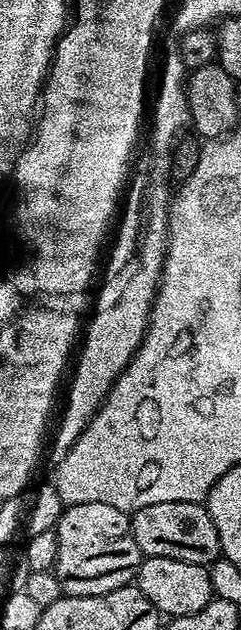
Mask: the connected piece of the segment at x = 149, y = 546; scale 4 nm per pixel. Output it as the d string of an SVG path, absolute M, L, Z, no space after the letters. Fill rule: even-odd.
M155 502L153 506L144 506L130 516L130 529L132 538L136 538L136 546L140 546L143 557L176 558L180 562L209 566L222 555L220 534L216 534L216 526L208 514L205 503L202 502Z

